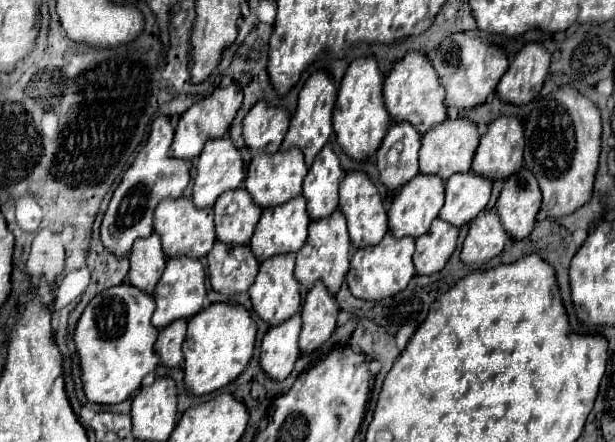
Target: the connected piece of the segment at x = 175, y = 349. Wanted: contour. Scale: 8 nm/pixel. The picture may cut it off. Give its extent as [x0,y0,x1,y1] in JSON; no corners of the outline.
[155,319,187,367]

